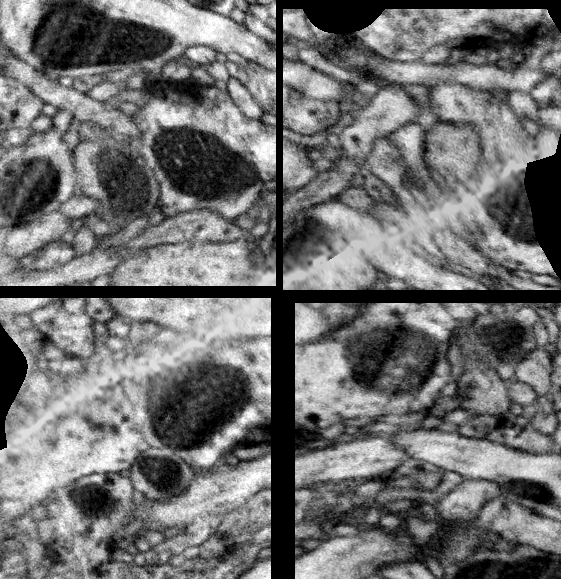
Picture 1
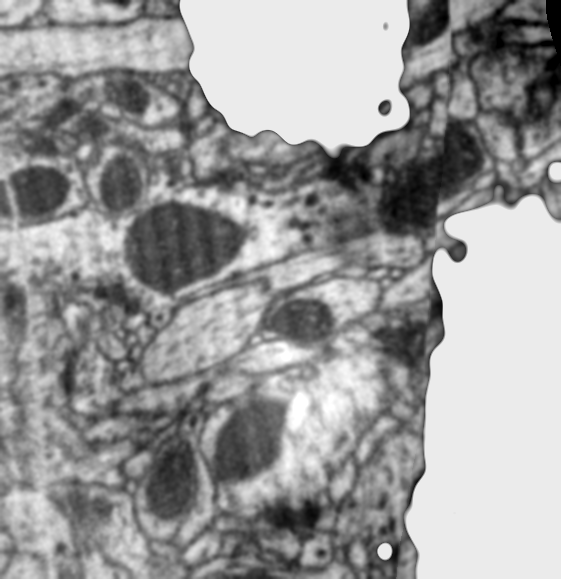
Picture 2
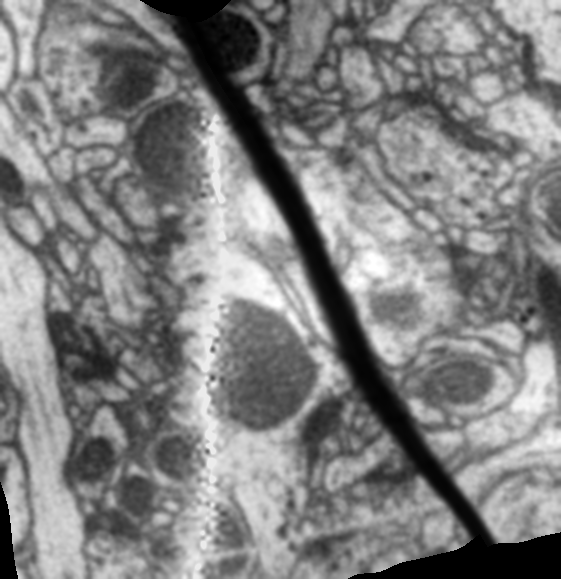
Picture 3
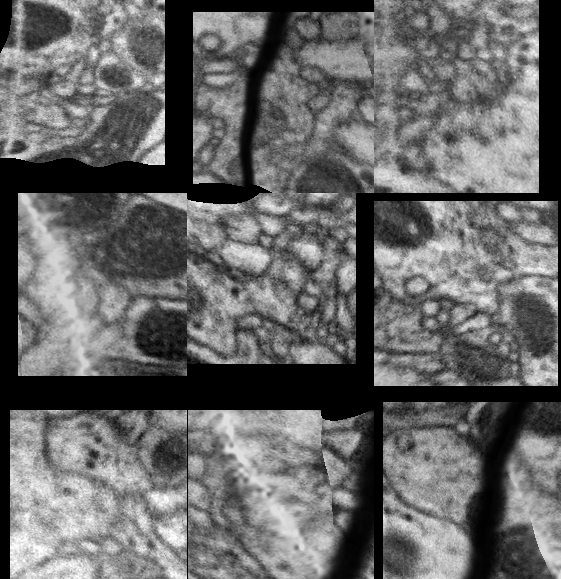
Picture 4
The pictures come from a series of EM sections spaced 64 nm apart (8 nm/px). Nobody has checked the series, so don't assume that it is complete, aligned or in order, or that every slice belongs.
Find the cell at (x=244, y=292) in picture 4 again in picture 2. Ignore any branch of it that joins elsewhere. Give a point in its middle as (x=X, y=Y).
(x=390, y=501)

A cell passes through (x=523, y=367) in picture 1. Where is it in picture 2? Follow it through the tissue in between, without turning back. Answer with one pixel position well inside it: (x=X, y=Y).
(x=463, y=105)

